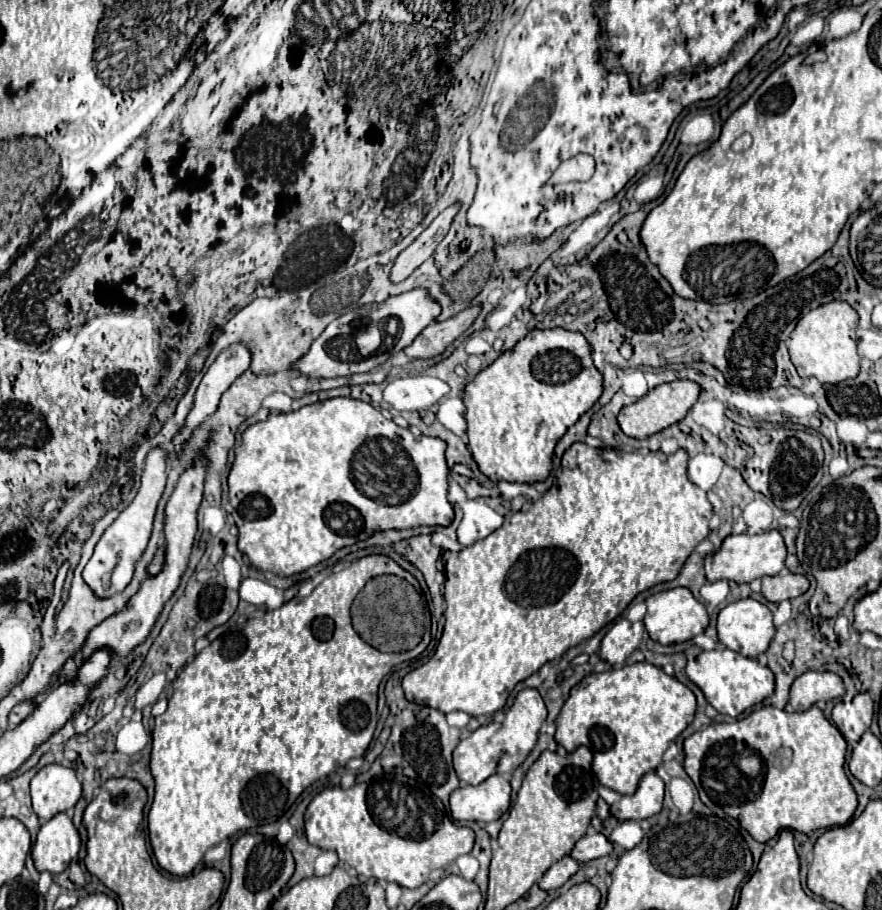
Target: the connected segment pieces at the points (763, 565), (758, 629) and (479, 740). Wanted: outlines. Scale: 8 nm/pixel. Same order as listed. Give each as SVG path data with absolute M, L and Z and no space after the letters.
M763 531L757 535L729 535L721 549L713 555L705 557L705 573L707 581L735 581L735 583L751 583L753 579L761 579L765 575L777 575L785 567L785 557L787 557L787 547L779 531Z
M739 599L729 603L727 607L723 607L719 611L717 617L717 633L719 633L719 641L735 651L741 653L745 657L755 659L759 653L765 653L773 635L775 635L775 625L773 625L773 615L769 611L767 605L755 601L755 599Z
M523 689L509 711L505 713L503 723L491 721L489 725L481 725L477 731L473 731L467 739L461 739L459 745L453 751L453 767L457 771L457 777L469 785L479 785L493 773L511 773L515 771L531 753L531 749L537 743L537 733L541 723L547 717L547 709L543 703L543 697L537 693L537 689Z

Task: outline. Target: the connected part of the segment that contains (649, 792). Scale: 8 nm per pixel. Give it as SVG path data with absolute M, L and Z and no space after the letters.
M649 771L643 775L633 795L623 795L621 801L611 805L611 813L621 821L647 819L651 815L657 815L663 809L663 795L665 795L663 779L655 771Z

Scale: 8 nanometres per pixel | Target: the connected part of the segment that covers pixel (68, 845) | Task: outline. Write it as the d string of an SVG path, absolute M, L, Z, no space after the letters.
M57 813L39 829L31 857L39 871L63 873L69 867L71 859L77 857L79 845L81 835L71 817Z

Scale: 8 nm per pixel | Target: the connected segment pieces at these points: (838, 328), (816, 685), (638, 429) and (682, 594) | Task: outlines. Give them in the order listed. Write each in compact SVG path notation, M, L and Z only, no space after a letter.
M829 301L811 309L797 323L795 331L787 341L787 349L791 361L799 373L799 377L809 379L815 377L819 383L839 383L859 373L859 355L857 355L857 329L859 317L857 311L845 301Z
M805 671L791 685L791 707L805 711L817 701L831 701L845 695L845 685L839 675L829 671Z
M671 381L671 383L657 385L645 397L637 399L631 405L625 405L621 409L617 421L619 421L625 435L635 437L635 439L645 439L653 433L663 431L665 427L669 427L673 423L679 423L687 415L687 411L693 407L693 403L697 401L699 391L701 391L701 387L695 381Z
M669 589L669 591L661 591L661 593L653 593L647 601L647 615L643 619L645 629L649 633L649 637L661 645L671 645L671 643L683 643L693 639L695 635L703 633L709 625L709 613L705 609L703 603L699 603L693 593L689 593L689 589Z

